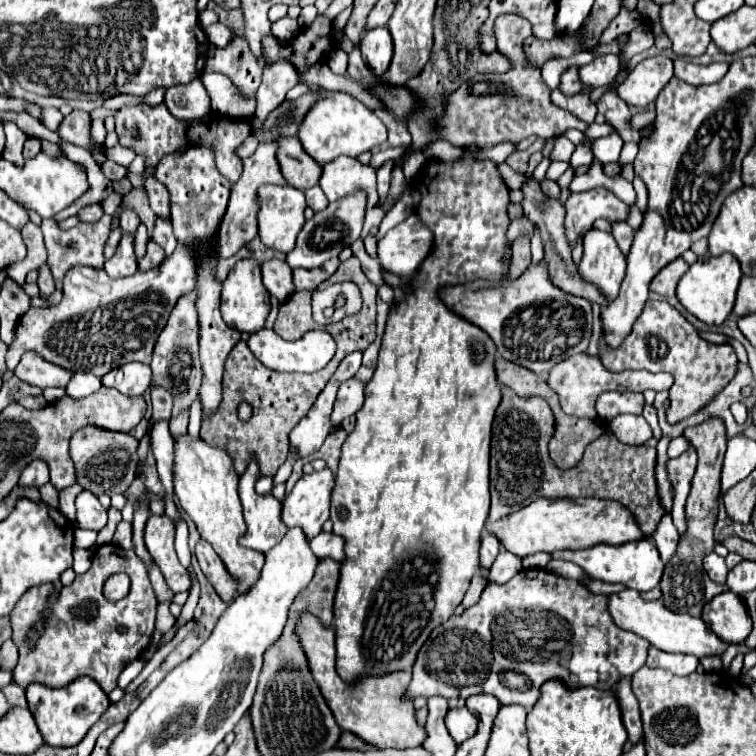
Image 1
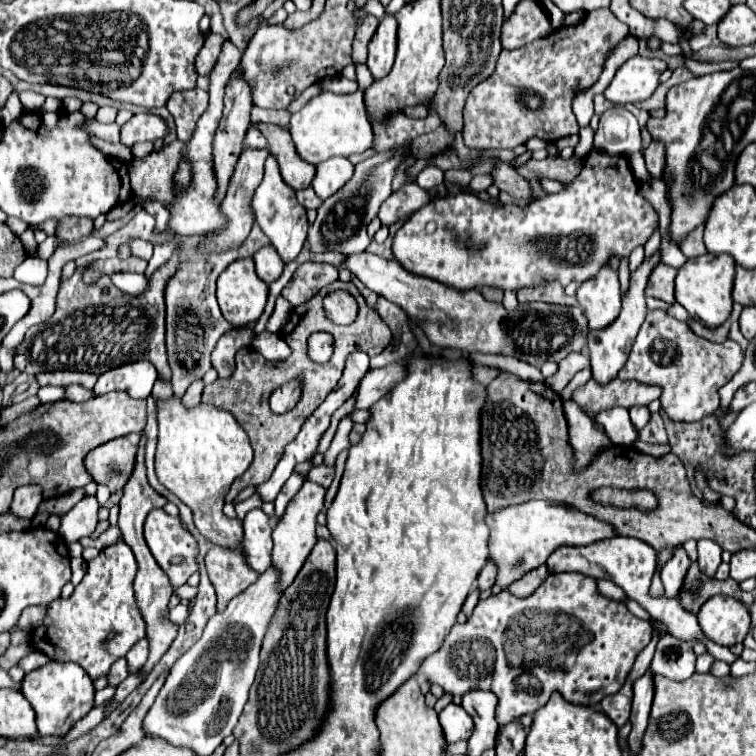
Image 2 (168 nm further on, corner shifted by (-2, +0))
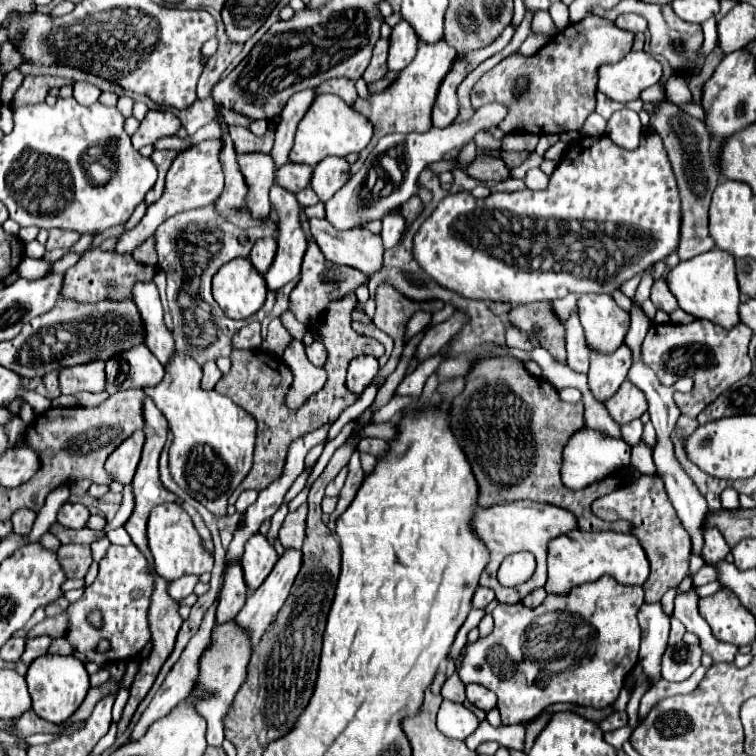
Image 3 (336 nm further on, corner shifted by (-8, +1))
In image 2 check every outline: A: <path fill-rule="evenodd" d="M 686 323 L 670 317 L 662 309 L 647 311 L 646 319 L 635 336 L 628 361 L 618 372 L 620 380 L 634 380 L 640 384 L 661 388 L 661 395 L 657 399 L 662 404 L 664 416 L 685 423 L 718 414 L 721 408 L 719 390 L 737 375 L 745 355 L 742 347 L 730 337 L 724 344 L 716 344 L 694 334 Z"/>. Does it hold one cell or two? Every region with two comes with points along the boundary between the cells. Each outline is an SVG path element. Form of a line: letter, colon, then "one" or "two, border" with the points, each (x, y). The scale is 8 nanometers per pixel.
A: one

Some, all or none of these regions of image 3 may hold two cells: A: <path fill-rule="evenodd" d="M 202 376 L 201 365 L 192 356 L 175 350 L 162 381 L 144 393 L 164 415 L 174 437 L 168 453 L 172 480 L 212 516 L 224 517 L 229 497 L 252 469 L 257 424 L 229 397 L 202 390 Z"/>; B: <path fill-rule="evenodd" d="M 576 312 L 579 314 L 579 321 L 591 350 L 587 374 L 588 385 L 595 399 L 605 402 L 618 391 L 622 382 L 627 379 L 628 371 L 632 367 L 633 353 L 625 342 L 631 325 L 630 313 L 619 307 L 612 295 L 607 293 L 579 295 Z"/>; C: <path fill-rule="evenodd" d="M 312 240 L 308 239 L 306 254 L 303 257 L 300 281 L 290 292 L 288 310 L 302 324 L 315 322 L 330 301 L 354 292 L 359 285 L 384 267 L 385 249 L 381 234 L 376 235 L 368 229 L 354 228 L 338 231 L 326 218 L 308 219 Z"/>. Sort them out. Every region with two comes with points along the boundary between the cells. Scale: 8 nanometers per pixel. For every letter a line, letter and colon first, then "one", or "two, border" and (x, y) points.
A: one
B: two, border (624, 342), (610, 352), (596, 349), (591, 350)
C: two, border (312, 239), (329, 261), (337, 265), (351, 266), (369, 277)

